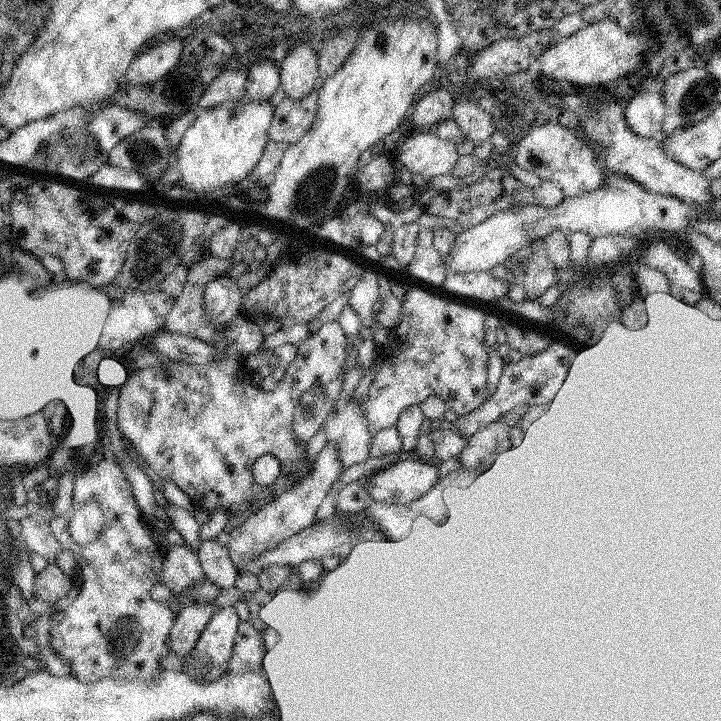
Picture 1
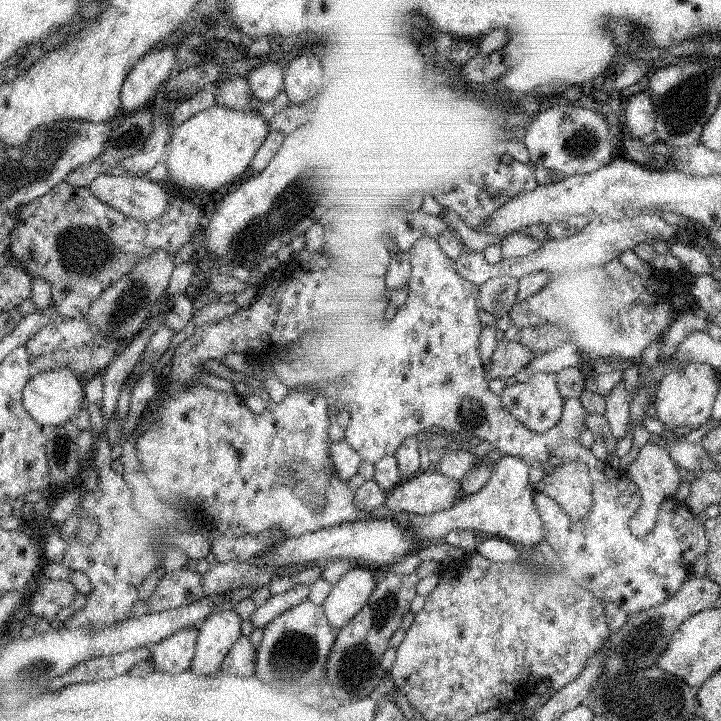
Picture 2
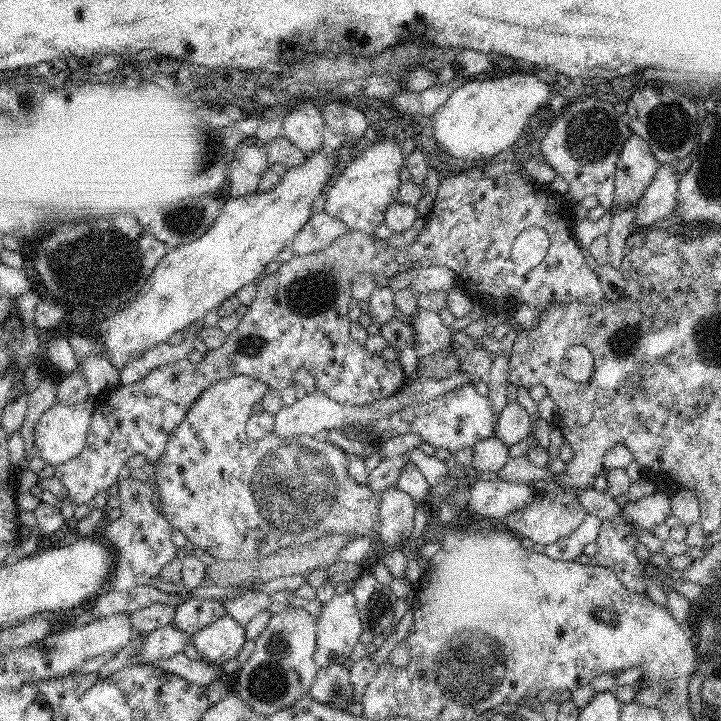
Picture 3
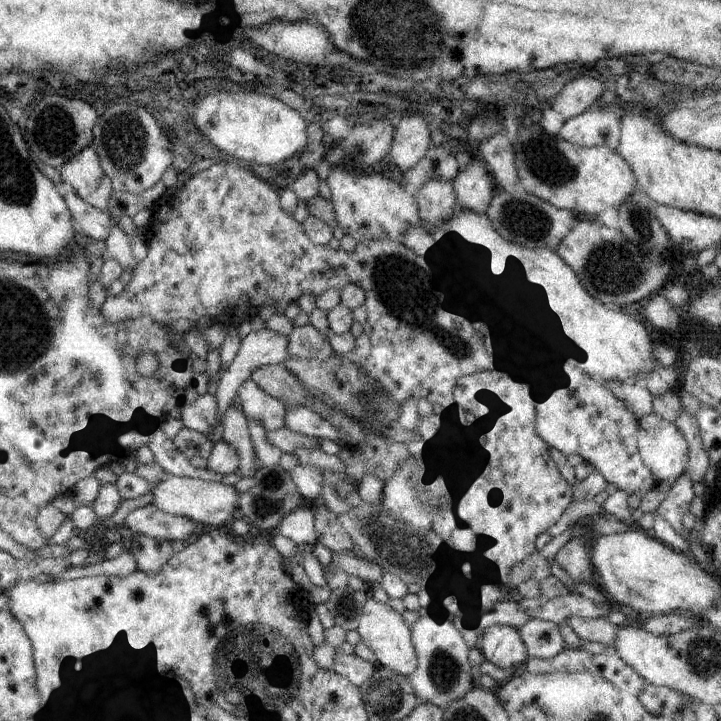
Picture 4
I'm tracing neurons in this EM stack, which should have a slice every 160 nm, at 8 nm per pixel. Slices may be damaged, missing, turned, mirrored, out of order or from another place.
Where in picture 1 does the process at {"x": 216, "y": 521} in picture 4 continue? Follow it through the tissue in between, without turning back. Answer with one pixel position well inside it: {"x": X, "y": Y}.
{"x": 401, "y": 484}

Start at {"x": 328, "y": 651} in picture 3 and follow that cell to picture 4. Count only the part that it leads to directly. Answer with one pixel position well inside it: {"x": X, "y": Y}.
{"x": 381, "y": 628}

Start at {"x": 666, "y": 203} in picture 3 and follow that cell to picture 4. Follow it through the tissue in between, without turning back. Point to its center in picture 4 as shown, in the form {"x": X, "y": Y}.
{"x": 98, "y": 224}

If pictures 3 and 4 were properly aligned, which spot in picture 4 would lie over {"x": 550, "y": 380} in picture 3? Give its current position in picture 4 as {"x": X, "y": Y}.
{"x": 170, "y": 380}

